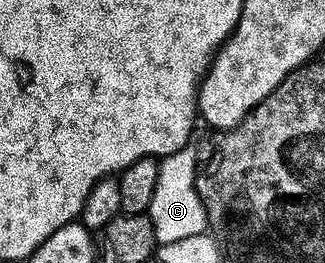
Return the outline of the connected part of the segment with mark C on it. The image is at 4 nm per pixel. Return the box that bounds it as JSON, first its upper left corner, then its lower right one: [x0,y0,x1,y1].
[149,144,208,245]

